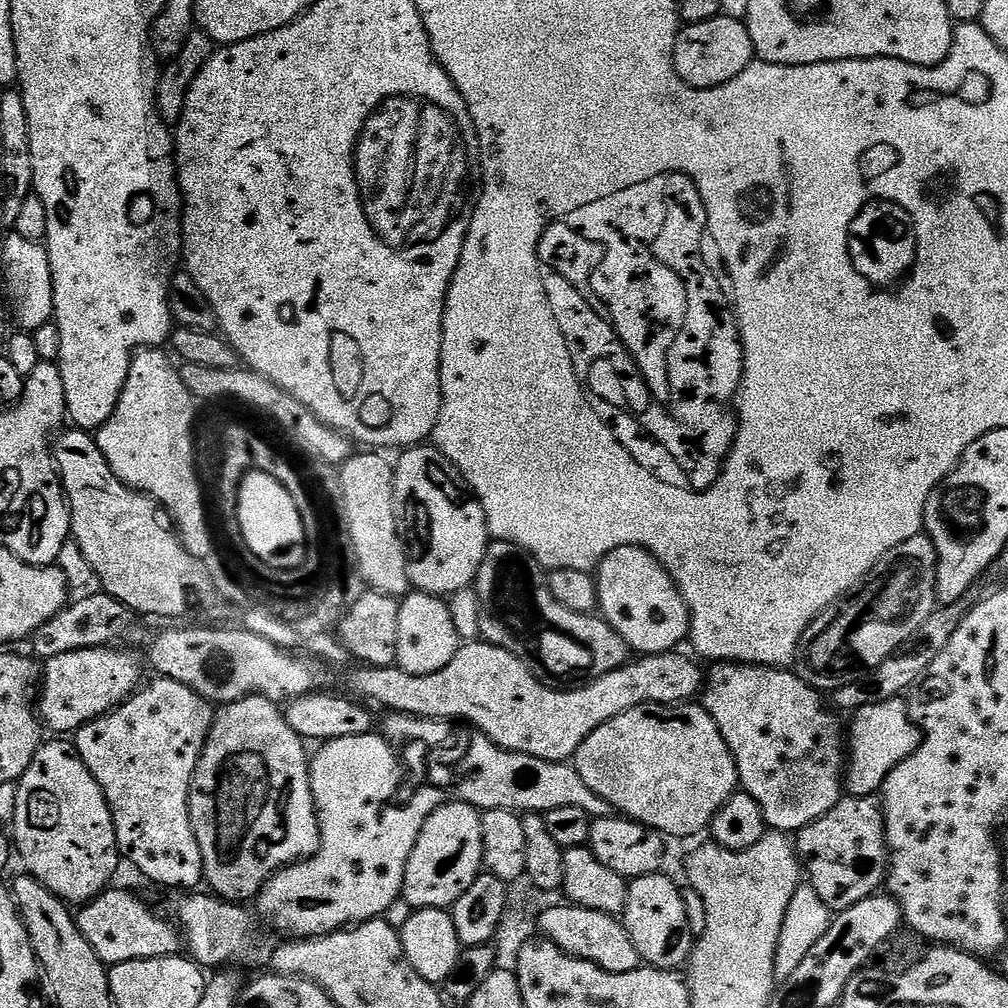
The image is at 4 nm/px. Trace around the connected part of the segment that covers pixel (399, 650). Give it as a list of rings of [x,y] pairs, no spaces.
[[[413,591],[400,600],[395,667],[415,676],[434,674],[452,661],[460,647],[462,641],[458,630],[454,630],[454,618],[450,618],[450,610],[441,597]]]

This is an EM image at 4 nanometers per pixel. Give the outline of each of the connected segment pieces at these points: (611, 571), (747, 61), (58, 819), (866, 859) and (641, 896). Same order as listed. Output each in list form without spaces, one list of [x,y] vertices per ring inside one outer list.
[[[633,544],[622,546],[618,550],[608,552],[600,561],[595,573],[598,590],[598,612],[608,625],[628,643],[629,649],[636,654],[659,656],[661,652],[671,652],[681,647],[680,643],[690,636],[690,617],[688,604],[680,592],[680,587],[672,580],[672,576],[651,552],[644,548],[635,548]]]
[[[723,14],[706,22],[681,27],[674,46],[674,66],[680,77],[695,88],[722,86],[730,82],[730,78],[738,78],[738,74],[752,64],[755,56],[747,23]]]
[[[52,738],[52,741],[41,743],[40,748],[34,754],[34,758],[30,762],[30,766],[20,775],[20,779],[16,784],[18,790],[18,806],[14,818],[10,821],[11,831],[14,833],[14,848],[24,859],[27,875],[33,876],[38,882],[42,882],[42,886],[46,886],[46,890],[50,890],[54,895],[69,905],[83,906],[88,901],[100,895],[113,883],[112,880],[116,876],[116,871],[119,870],[120,864],[122,865],[122,857],[120,848],[116,845],[116,831],[114,830],[114,822],[112,821],[112,811],[104,797],[104,791],[98,786],[98,782],[94,782],[94,774],[90,774],[88,767],[82,762],[82,758],[76,753],[75,743],[69,742],[68,744],[64,738]]]
[[[845,795],[834,807],[826,814],[822,814],[822,818],[818,818],[814,822],[810,822],[810,826],[801,828],[799,832],[795,833],[794,845],[796,853],[799,856],[800,862],[806,869],[807,879],[810,885],[817,892],[819,898],[825,903],[832,914],[846,911],[850,906],[854,906],[858,902],[862,902],[866,898],[877,895],[885,887],[886,877],[888,875],[888,839],[884,833],[884,805],[875,795],[866,797],[854,797]]]
[[[663,871],[655,872],[631,881],[626,894],[626,906],[622,913],[624,929],[630,934],[630,942],[634,950],[638,950],[641,961],[645,965],[661,970],[676,970],[689,963],[692,955],[694,937],[690,930],[690,918],[686,918],[686,902],[681,885],[676,885]]]

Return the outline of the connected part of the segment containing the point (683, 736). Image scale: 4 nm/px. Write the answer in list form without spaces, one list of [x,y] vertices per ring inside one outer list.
[[[696,702],[639,704],[622,714],[618,714],[614,718],[610,718],[602,726],[598,726],[598,730],[591,732],[586,738],[586,742],[582,742],[582,746],[578,746],[574,757],[574,767],[576,773],[582,778],[582,782],[586,782],[586,786],[590,786],[590,790],[594,790],[594,794],[606,798],[606,802],[610,802],[617,813],[627,816],[630,820],[637,820],[640,824],[653,828],[656,832],[668,838],[671,838],[671,836],[696,836],[703,828],[705,831],[711,825],[714,817],[716,817],[716,811],[732,797],[732,793],[737,791],[738,788],[736,759],[732,757],[728,743],[722,738],[722,734],[718,730],[712,715]]]

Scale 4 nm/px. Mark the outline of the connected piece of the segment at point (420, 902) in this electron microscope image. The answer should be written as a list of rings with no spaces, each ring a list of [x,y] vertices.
[[[446,802],[422,826],[418,842],[406,862],[402,898],[413,910],[418,908],[451,909],[474,886],[484,868],[481,813],[470,804]]]

